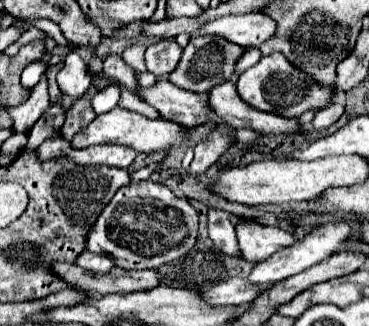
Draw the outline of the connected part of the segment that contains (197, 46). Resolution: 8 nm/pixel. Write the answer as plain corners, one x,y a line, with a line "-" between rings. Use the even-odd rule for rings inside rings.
193,36
189,44
183,50
183,56
177,64
177,68
169,74
169,82
191,92
209,92
211,88
219,86
221,82
233,80
235,64
245,54
245,48
239,48
239,44
231,44
229,40
223,40
219,36

